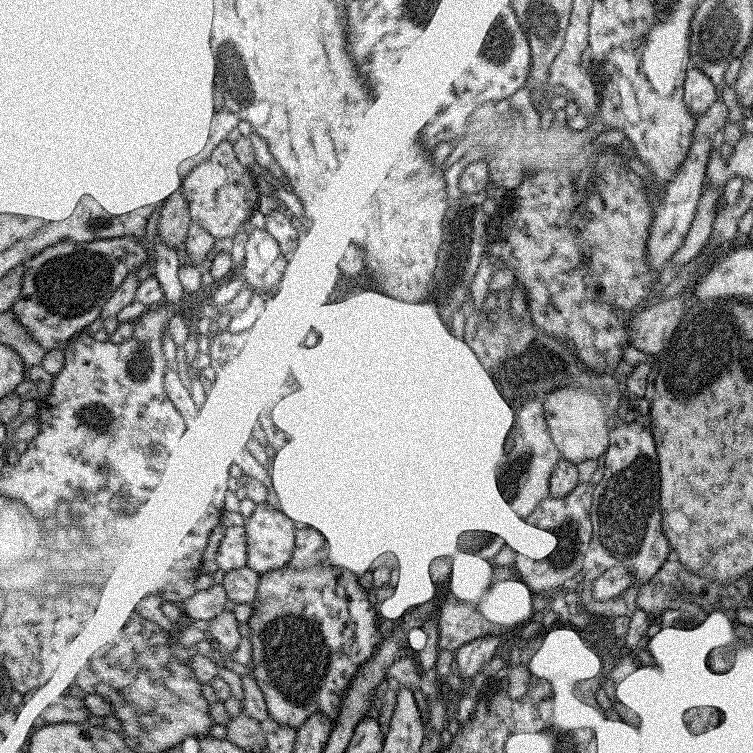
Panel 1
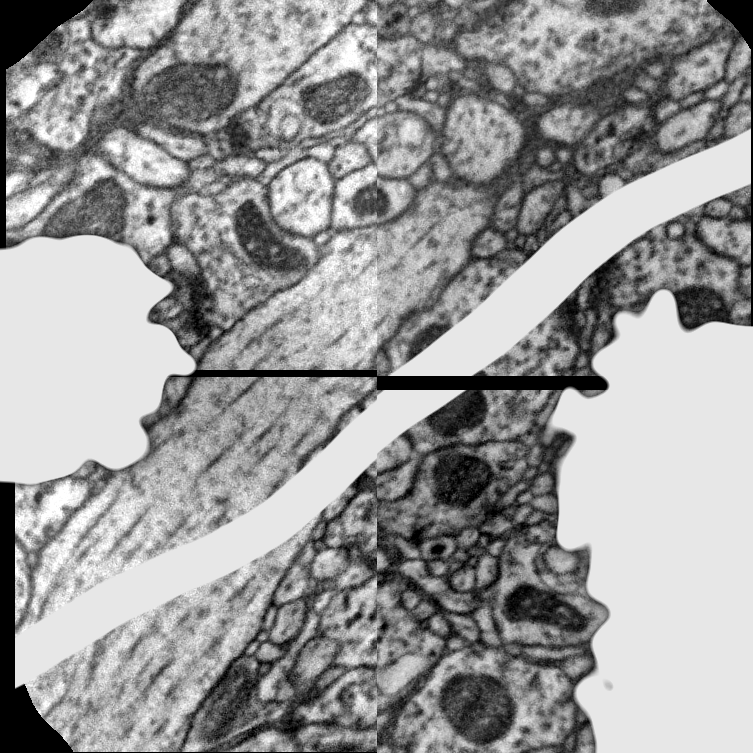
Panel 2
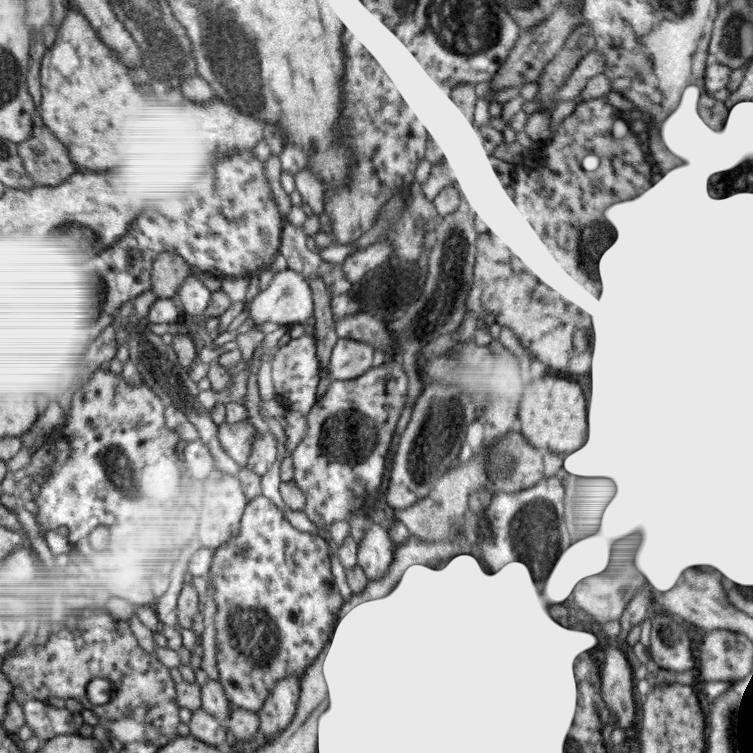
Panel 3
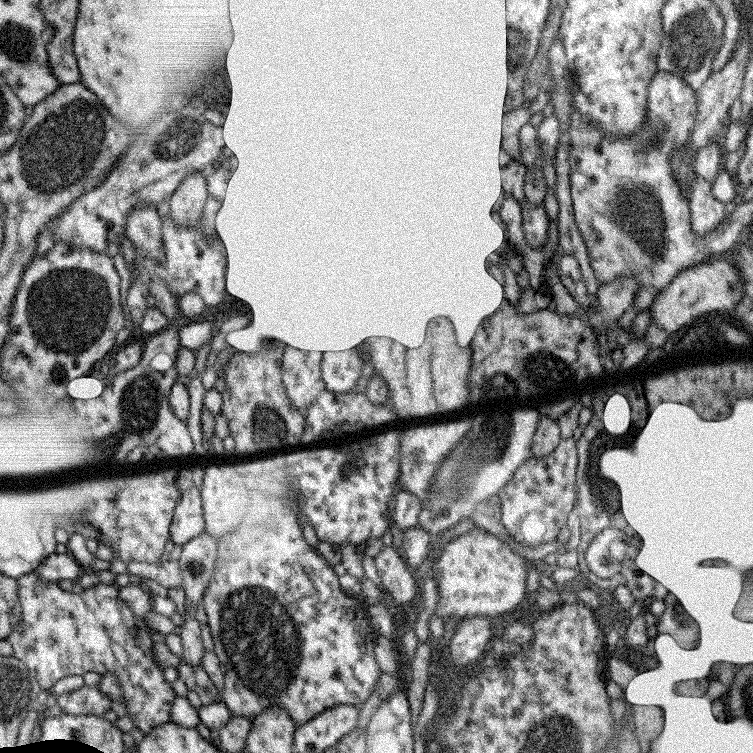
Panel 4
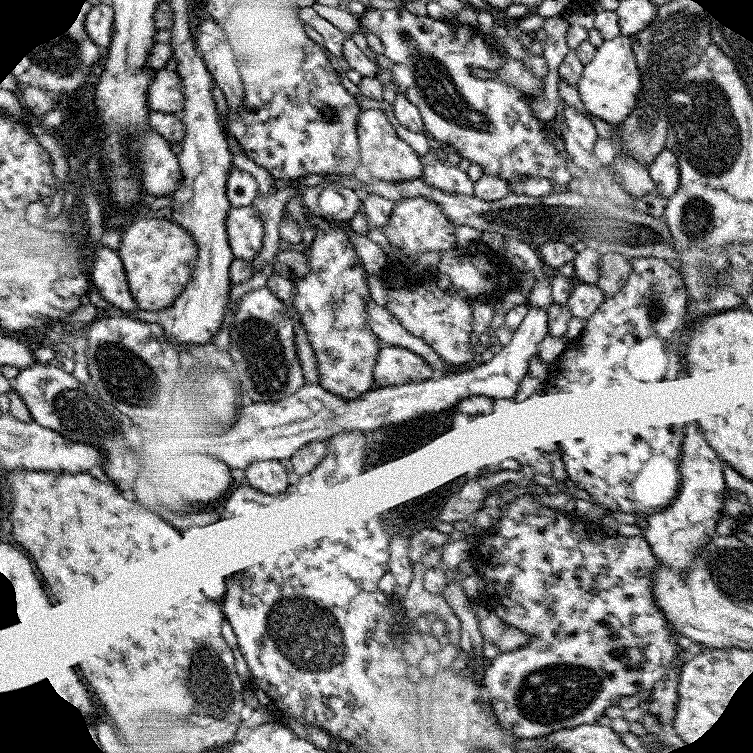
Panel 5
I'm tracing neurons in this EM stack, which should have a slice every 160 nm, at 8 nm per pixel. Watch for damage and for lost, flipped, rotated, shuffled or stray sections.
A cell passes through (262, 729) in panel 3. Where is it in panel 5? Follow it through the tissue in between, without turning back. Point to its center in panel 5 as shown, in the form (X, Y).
(219, 58)

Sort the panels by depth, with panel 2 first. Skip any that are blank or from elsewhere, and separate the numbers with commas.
2, 4, 1, 3, 5

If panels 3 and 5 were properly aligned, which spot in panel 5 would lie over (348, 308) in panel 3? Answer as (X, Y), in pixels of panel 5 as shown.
(449, 402)

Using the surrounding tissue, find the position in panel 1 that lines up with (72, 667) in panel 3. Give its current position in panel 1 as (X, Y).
(60, 646)

